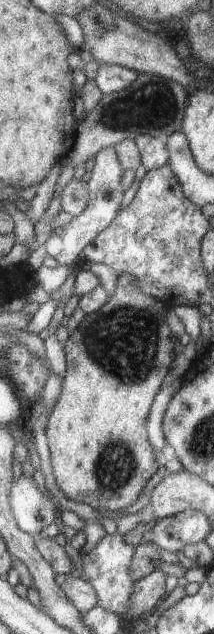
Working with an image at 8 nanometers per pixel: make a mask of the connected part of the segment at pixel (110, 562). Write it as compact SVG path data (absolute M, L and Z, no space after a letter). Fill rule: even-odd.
M143 523L138 524L127 535L117 535L111 528L108 535L94 546L90 554L81 552L84 569L82 579L90 582L97 593L97 605L109 612L123 614L128 610L129 595L132 593L134 583L129 576L129 565L136 548L146 534L144 532L145 525Z

